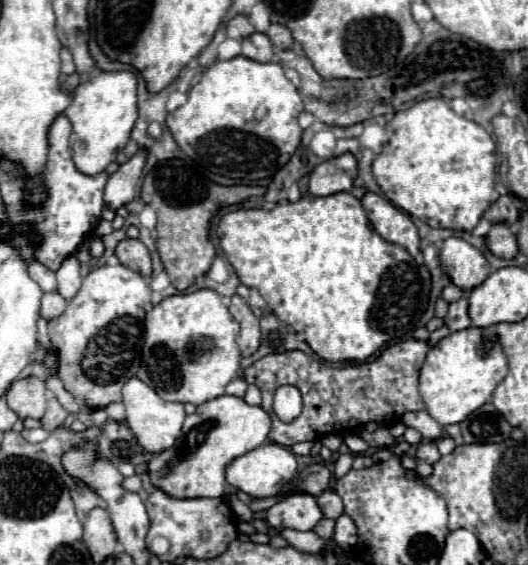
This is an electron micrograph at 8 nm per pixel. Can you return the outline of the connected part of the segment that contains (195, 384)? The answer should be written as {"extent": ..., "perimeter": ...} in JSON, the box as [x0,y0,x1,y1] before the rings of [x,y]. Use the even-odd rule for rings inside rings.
{"extent":[143,288,241,406],"perimeter":[[[209,288],[191,294],[175,294],[153,306],[151,312],[147,312],[147,320],[145,320],[143,362],[147,364],[155,392],[167,402],[181,402],[181,404],[191,402],[195,406],[225,394],[225,386],[233,380],[233,376],[239,374],[241,350],[235,340],[239,330],[241,324],[233,320],[233,316],[221,302],[221,296]]]}

